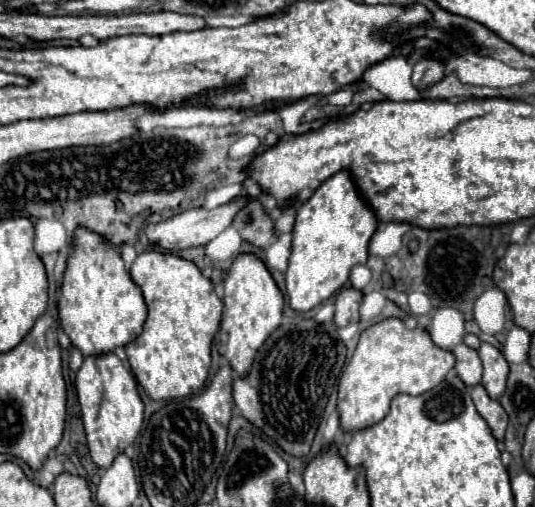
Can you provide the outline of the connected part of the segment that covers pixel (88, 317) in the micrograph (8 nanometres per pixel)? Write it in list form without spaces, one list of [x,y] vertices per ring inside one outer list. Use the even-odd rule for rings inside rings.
[[[83,227],[77,229],[75,251],[67,259],[63,291],[59,297],[61,329],[69,335],[73,347],[77,347],[83,355],[101,355],[101,351],[125,347],[141,335],[145,319],[147,305],[141,289],[125,271],[121,253],[109,247],[101,235]]]

